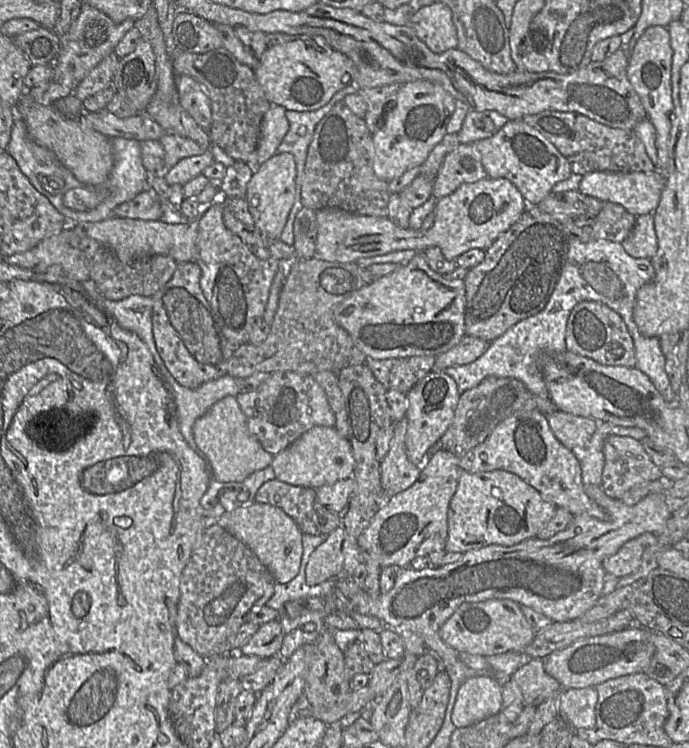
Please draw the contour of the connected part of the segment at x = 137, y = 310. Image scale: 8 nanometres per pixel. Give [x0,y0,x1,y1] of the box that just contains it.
[82,279,162,361]

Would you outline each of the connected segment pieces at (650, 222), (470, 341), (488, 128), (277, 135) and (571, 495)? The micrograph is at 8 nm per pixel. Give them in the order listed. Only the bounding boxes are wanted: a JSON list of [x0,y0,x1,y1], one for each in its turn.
[[621,213,658,259],[432,335,489,371],[457,110,508,144],[255,105,289,165],[459,410,609,520]]

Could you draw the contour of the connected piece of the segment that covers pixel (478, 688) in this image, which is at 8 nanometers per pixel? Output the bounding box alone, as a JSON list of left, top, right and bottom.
[452,676,502,728]

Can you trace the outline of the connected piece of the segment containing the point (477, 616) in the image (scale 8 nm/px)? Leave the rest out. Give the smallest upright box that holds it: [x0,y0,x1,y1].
[439,599,536,657]

